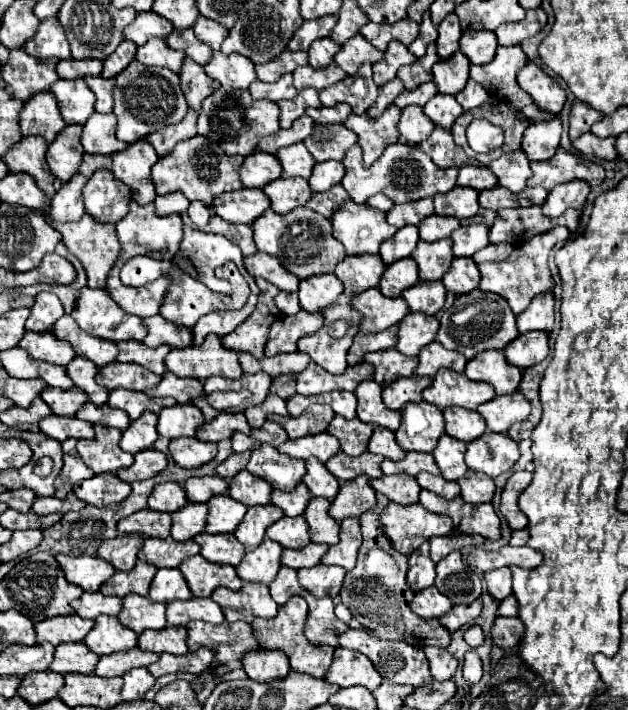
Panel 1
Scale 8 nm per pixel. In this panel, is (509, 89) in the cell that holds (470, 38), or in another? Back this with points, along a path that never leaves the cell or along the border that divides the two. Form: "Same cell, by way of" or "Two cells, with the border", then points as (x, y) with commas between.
Two cells, with the border (471, 64), (480, 66), (481, 64), (491, 63), (492, 59), (494, 59), (495, 57), (497, 48), (499, 46)

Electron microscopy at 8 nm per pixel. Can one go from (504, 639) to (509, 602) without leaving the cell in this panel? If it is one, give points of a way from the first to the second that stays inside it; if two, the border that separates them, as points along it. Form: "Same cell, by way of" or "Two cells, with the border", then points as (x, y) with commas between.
Two cells, with the border (499, 614), (506, 617), (518, 616)

